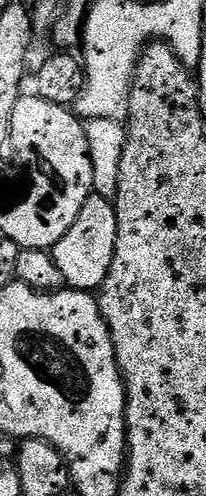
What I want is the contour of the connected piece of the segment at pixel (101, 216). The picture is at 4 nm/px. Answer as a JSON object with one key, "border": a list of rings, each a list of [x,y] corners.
{"border":[[[100,192],[90,194],[79,216],[75,216],[75,224],[67,228],[67,236],[63,236],[63,240],[59,240],[59,244],[55,244],[51,251],[55,264],[59,264],[59,272],[63,272],[68,289],[100,291],[111,272],[111,260],[115,260],[118,232],[116,205],[110,199],[108,202]]]}

